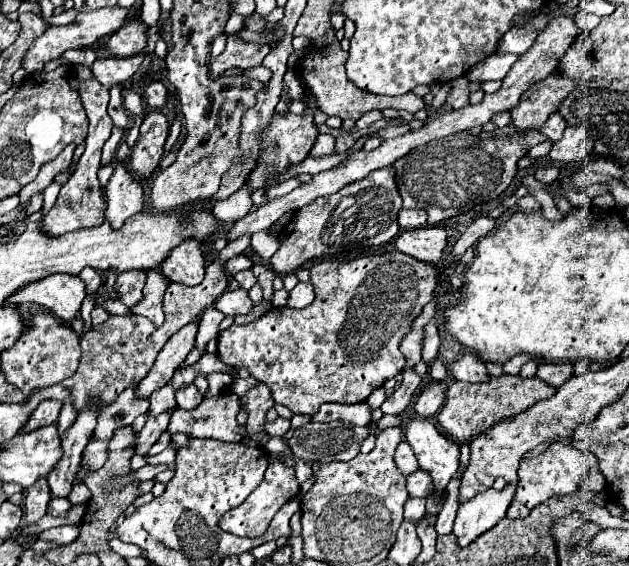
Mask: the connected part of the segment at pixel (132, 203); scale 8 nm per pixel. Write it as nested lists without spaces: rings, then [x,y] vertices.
[[[117,164],[109,184],[105,186],[107,192],[107,222],[111,228],[119,230],[125,220],[139,214],[143,210],[143,188],[139,180],[129,174],[121,164]]]

